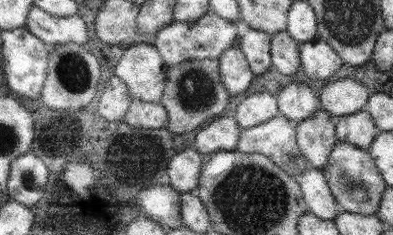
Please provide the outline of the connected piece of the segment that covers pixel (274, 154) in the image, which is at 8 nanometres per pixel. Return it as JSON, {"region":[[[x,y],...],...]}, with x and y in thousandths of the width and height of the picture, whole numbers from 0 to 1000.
{"region":[[[712,485],[641,545],[611,549],[595,638],[669,655],[743,757],[791,715],[751,609],[748,528]]]}

